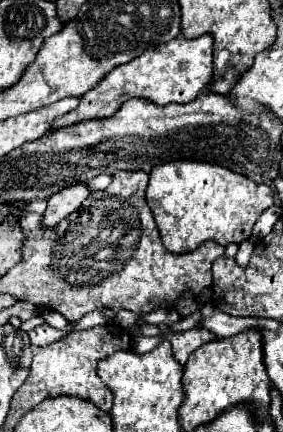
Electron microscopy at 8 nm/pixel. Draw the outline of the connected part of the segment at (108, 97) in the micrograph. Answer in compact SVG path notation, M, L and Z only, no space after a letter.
M206 33L198 39L186 39L186 37L178 35L168 43L162 43L158 47L152 47L152 49L144 51L140 57L132 59L130 63L124 63L118 69L112 69L112 73L108 73L98 83L96 89L92 89L90 93L86 93L80 99L80 105L74 111L64 113L62 117L56 117L52 129L68 127L68 125L80 123L84 119L110 117L130 97L144 97L144 99L150 99L158 105L194 101L202 91L210 89L210 81L212 81L212 45L214 45L214 37L210 33Z

